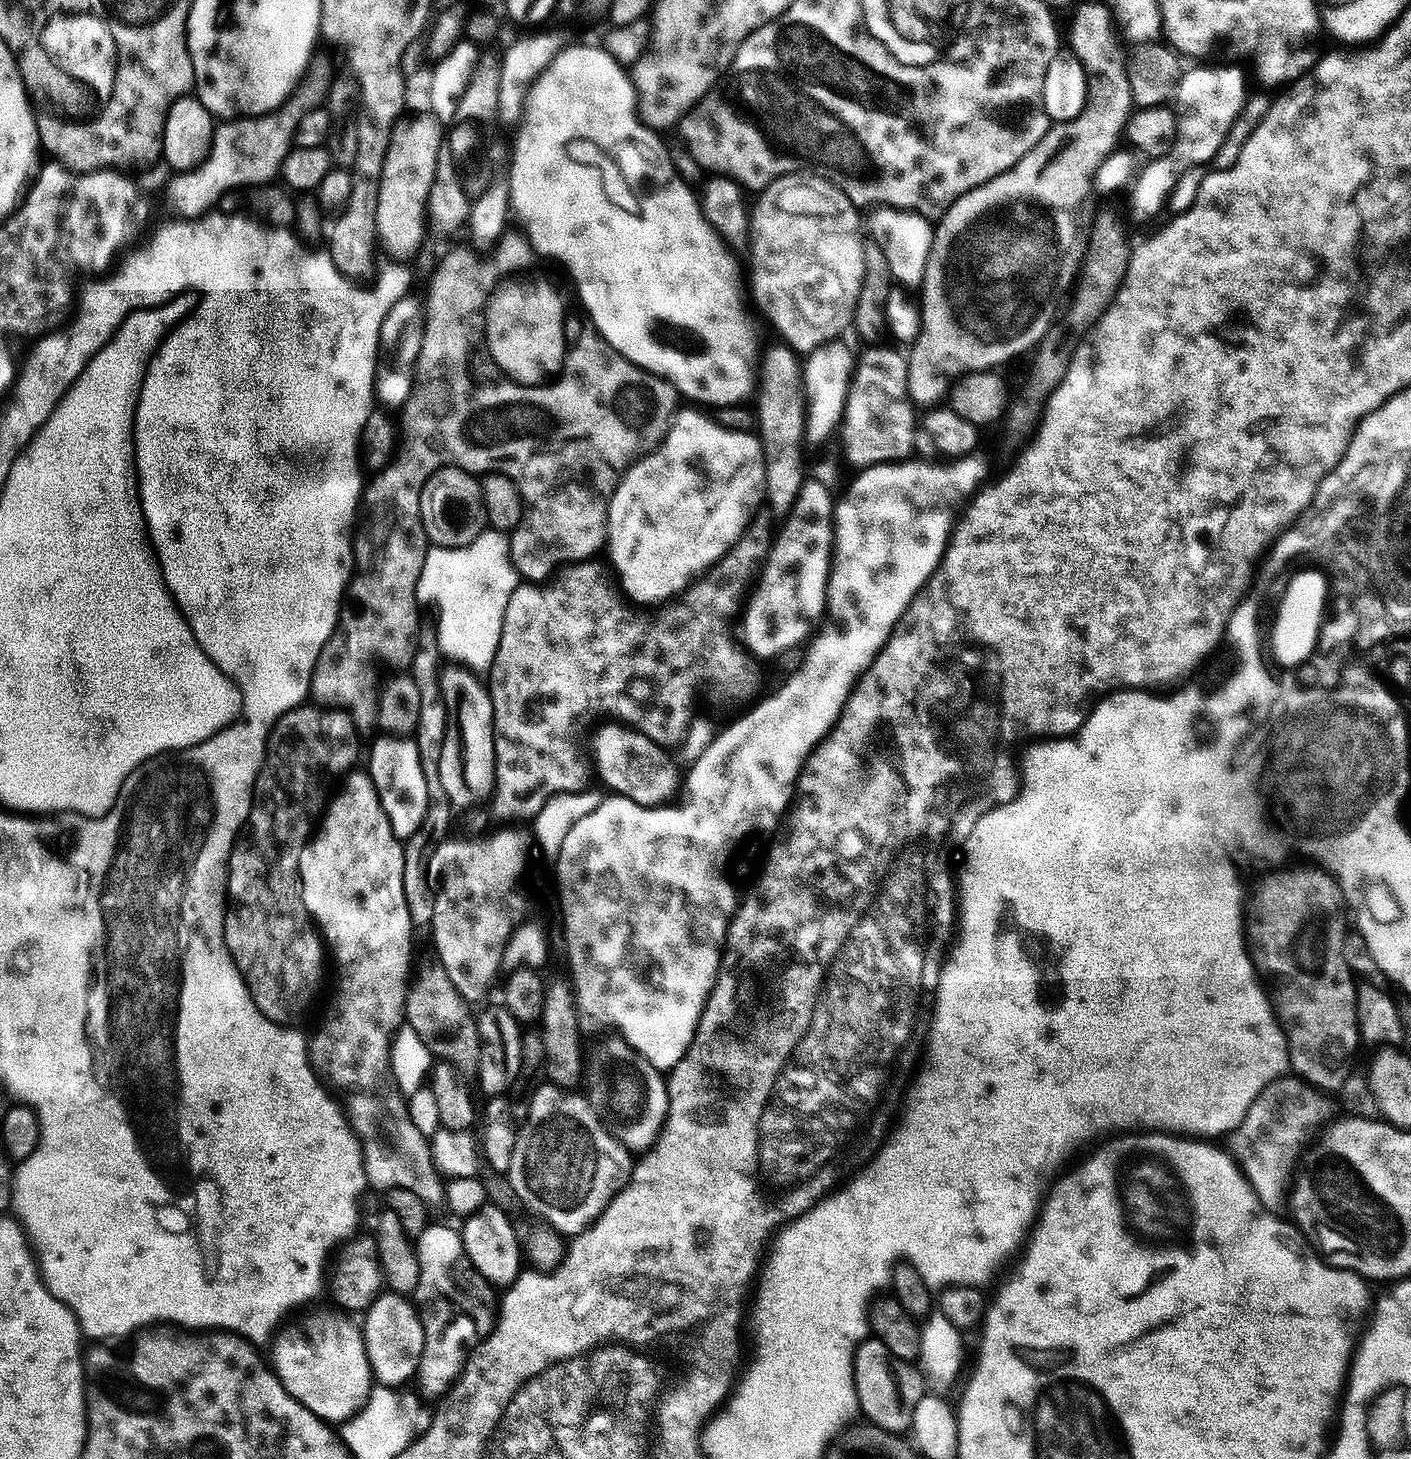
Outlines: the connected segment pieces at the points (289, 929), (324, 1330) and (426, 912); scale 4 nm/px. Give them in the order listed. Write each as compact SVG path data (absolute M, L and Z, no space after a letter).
M305 702L300 707L282 714L276 720L272 727L272 732L268 736L268 749L264 751L264 765L260 768L260 773L256 779L256 787L252 797L252 809L248 815L248 820L237 839L236 845L232 848L232 853L228 859L228 894L226 897L226 915L224 918L224 937L226 946L230 950L230 958L234 966L239 970L246 986L250 990L250 998L270 1018L275 1024L285 1026L295 1025L296 1020L300 1020L308 1012L308 1007L316 1000L316 995L320 992L320 983L324 980L324 960L326 964L326 945L312 921L312 916L306 910L306 902L302 902L302 886L300 885L300 855L302 850L308 845L312 838L312 833L317 827L318 821L330 799L338 781L347 776L349 772L357 767L356 759L361 759L362 748L360 752L361 733L356 727L356 723L348 717L347 712L341 712L338 708L325 708L315 702Z
M316 1312L313 1316L305 1318L301 1328L288 1328L284 1333L281 1331L270 1344L270 1349L272 1348L270 1368L280 1379L280 1385L284 1387L286 1394L290 1394L298 1402L302 1402L302 1406L306 1406L306 1410L310 1410L319 1420L325 1422L350 1420L360 1411L360 1407L367 1400L374 1380L370 1362L364 1351L361 1325L357 1321L347 1320L347 1318L352 1319L347 1315L336 1312Z
M429 646L415 653L410 661L410 675L418 686L418 694L422 696L422 714L418 714L418 726L414 739L418 746L418 754L422 758L422 774L426 774L428 787L428 809L422 826L410 839L403 841L404 845L404 873L402 874L402 890L406 894L406 902L410 910L410 918L417 929L427 929L432 923L434 914L434 894L436 893L434 881L429 875L428 860L432 855L434 842L445 839L448 826L452 822L454 809L448 803L446 790L442 790L442 782L438 778L438 758L440 747L446 734L448 725L448 710L444 706L444 698L440 695L440 678L442 670L442 657L435 647Z

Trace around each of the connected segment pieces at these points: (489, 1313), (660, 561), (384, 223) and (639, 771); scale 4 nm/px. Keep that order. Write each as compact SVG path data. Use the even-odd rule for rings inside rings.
M429 1223L415 1237L414 1247L418 1262L414 1303L425 1332L414 1384L421 1397L439 1398L452 1387L473 1345L488 1335L494 1323L494 1288L474 1270L470 1258L466 1258L462 1238L455 1227Z
M684 406L677 411L672 418L672 426L669 428L663 440L652 449L651 452L641 455L632 461L632 464L620 477L618 486L610 498L608 507L608 534L606 537L606 553L616 576L620 579L618 588L633 605L656 604L663 605L680 595L693 580L704 575L712 565L722 559L729 552L736 539L748 528L748 523L757 515L759 504L765 503L764 498L764 451L760 445L759 435L752 432L741 432L738 429L726 429L720 425L707 411L696 406Z
M424 112L417 116L405 114L397 120L390 134L390 146L386 146L386 162L382 162L382 178L378 186L376 238L379 245L392 255L389 257L400 262L414 255L424 240L428 199L438 170L439 154L446 140L441 121Z
M608 722L592 736L592 756L590 764L600 775L609 793L625 796L639 804L666 804L682 788L682 772L667 756L665 749L649 737L637 732L631 726L620 722Z

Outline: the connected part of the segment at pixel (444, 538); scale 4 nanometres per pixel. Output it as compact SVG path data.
M439 468L422 486L420 499L422 526L428 535L429 545L445 550L466 546L486 530L488 519L482 502L479 479L461 468Z

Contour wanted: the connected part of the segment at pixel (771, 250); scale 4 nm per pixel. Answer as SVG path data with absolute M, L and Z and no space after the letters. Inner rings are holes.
M807 171L791 172L788 176L780 176L774 182L770 182L759 193L760 196L750 208L748 218L748 264L752 267L752 296L760 307L760 312L776 327L776 332L781 341L787 344L797 354L807 354L821 347L828 341L835 341L841 334L839 332L849 331L850 325L856 319L856 303L858 294L862 290L862 278L864 277L864 263L862 262L862 250L864 249L865 237L860 236L862 232L862 216L856 205L852 204L846 194L836 187L831 180L820 174L809 174Z

